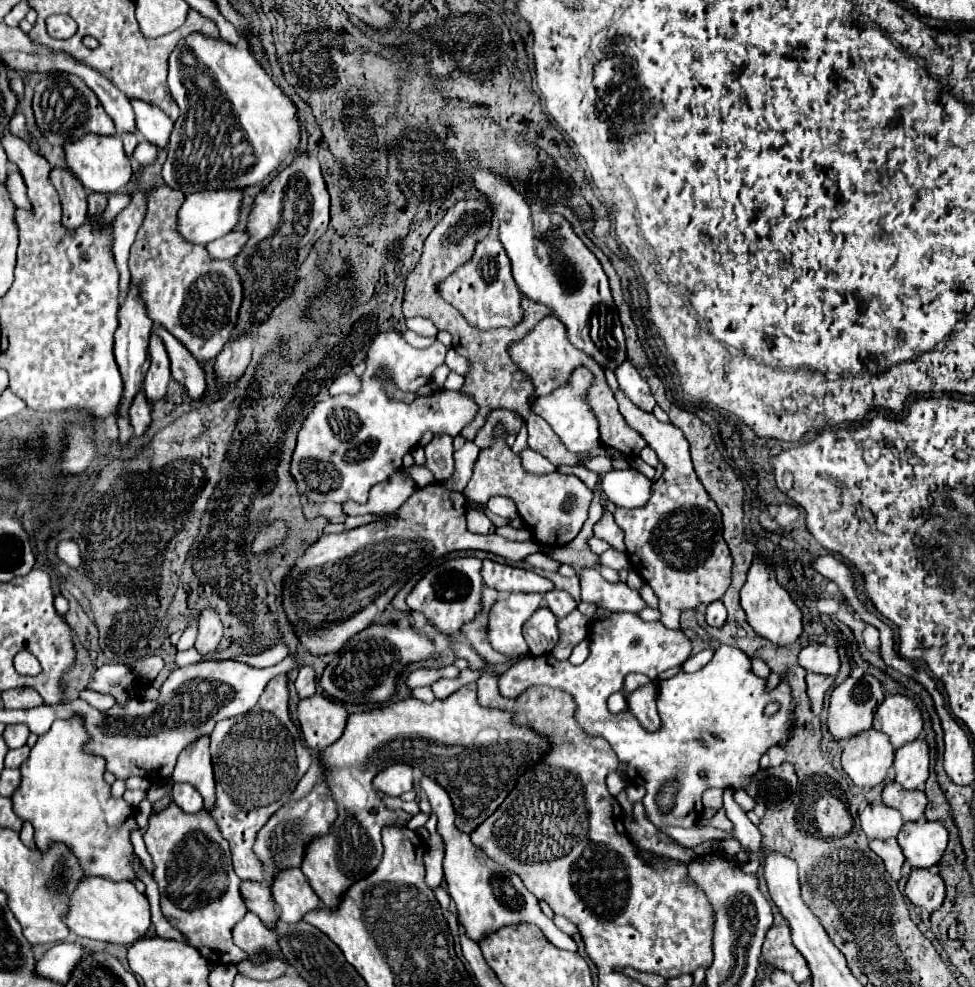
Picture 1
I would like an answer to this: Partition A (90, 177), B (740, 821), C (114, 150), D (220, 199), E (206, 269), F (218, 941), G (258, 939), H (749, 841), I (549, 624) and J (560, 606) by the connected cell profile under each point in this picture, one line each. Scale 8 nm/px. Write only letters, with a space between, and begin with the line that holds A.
A C
B H
D
E
F
G
I
J

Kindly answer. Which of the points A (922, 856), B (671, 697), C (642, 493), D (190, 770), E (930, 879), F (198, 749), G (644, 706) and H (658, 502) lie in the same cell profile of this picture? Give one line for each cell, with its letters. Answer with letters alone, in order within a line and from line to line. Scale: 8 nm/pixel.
A
B
C
D F
E
G
H

